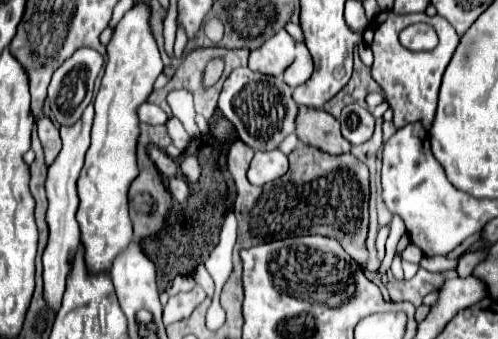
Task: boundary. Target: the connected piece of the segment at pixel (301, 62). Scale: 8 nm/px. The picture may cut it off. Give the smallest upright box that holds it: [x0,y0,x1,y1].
[283,41,313,87]

